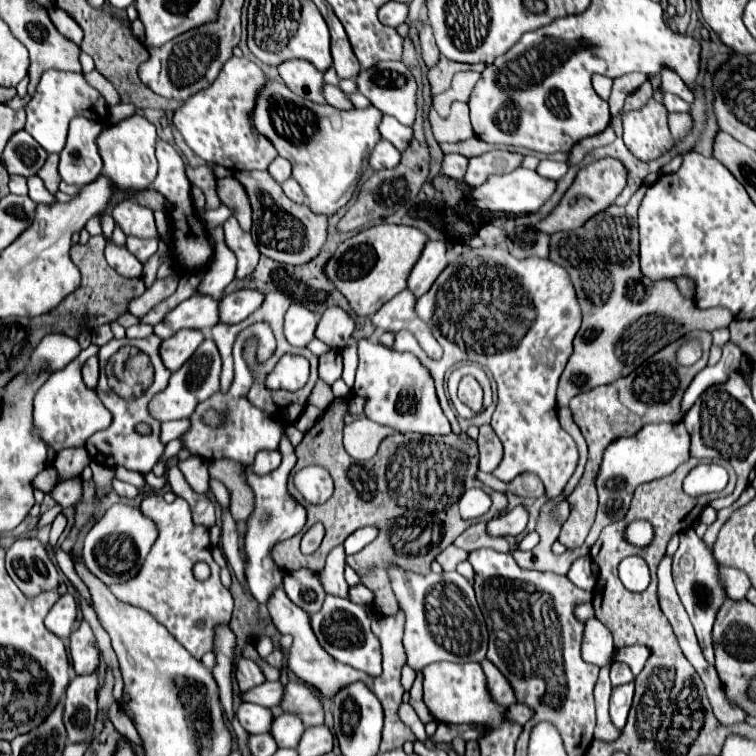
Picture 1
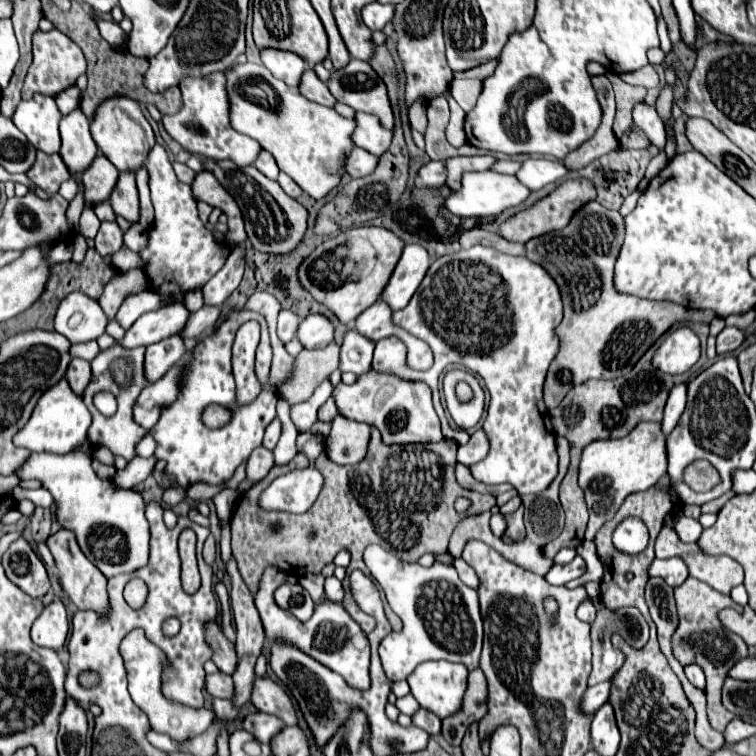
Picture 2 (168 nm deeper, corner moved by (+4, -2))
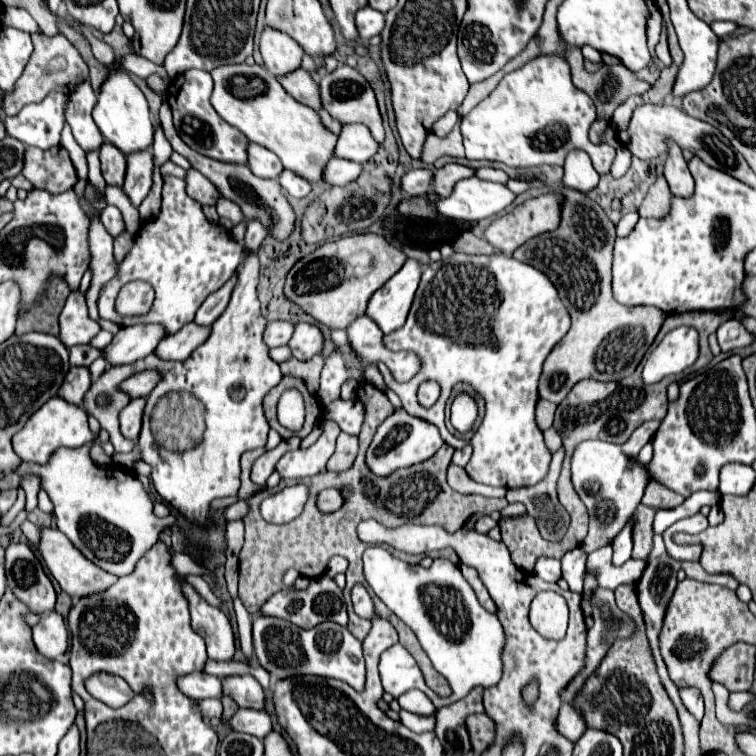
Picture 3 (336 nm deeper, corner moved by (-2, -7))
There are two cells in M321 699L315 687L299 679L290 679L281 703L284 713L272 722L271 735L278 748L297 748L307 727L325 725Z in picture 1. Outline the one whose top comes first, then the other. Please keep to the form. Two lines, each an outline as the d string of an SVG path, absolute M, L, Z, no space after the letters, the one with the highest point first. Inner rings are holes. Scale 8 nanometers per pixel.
M291 678L285 686L281 709L285 713L296 714L303 721L304 726L325 725L324 705L321 699L322 695L315 687L299 679Z
M284 712L274 718L271 735L276 740L278 748L297 748L305 729L307 729L307 726L304 726L300 717L297 717L296 714Z

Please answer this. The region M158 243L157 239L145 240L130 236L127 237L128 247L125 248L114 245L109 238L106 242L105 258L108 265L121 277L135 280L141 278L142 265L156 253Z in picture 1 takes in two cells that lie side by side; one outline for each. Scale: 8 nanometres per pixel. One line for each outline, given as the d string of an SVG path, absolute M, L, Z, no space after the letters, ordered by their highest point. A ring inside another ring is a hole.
M127 237L126 245L129 253L136 257L140 263L146 263L156 253L159 241L157 239L138 239L137 237Z
M111 238L107 239L106 242L105 258L108 265L116 270L116 273L119 273L121 277L133 280L141 278L143 263L137 261L136 257L133 257L132 253L129 253L128 247L114 245Z

